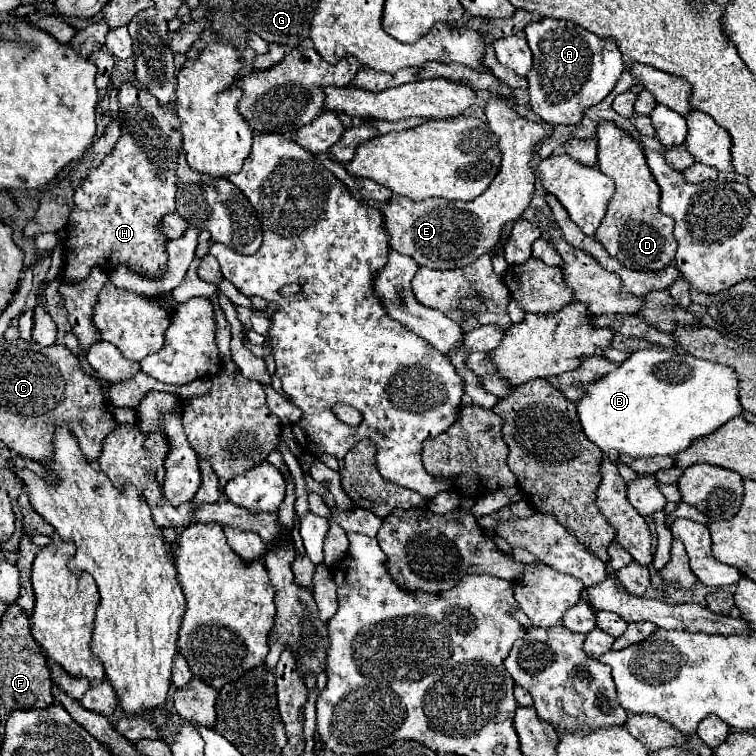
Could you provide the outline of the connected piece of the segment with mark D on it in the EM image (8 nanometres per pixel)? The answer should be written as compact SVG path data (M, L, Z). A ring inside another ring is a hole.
M612 122L598 126L598 168L614 180L616 192L608 204L608 212L596 230L596 240L606 252L620 260L630 270L662 270L676 254L676 240L672 236L674 222L658 210L660 188L652 172L646 168L644 150L626 132L620 132Z

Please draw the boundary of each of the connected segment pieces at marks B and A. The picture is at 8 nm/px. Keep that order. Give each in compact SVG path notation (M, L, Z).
M674 348L636 350L614 372L586 384L582 392L578 418L586 438L606 454L614 450L616 454L630 454L632 458L676 456L680 450L686 450L694 438L714 432L742 412L738 402L738 378L732 368L694 358Z
M542 18L524 28L534 66L528 78L530 104L550 124L578 124L584 110L604 100L624 72L624 58L614 40L598 38L578 24Z

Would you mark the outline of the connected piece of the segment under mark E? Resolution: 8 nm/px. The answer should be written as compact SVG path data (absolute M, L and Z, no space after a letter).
M498 94L490 96L484 112L490 130L498 136L498 148L502 152L500 172L486 192L470 202L446 198L426 198L422 202L414 202L404 196L394 196L390 204L382 206L386 230L390 232L390 246L414 258L418 266L450 270L474 264L482 254L494 250L502 224L522 218L524 210L530 206L536 182L534 168L530 164L532 150L544 138L544 128L532 120L520 118Z

